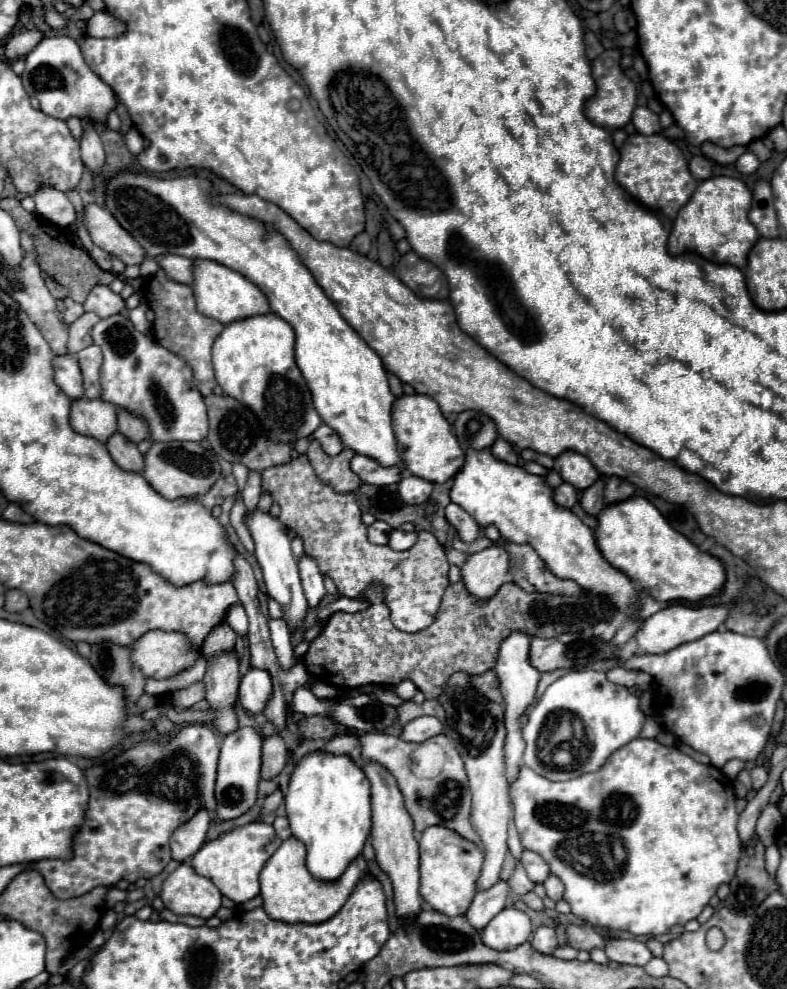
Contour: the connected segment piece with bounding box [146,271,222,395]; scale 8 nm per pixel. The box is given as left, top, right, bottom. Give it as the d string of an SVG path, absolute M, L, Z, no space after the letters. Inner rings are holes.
M158 271L158 291L148 291L148 293L150 293L150 295L146 295L148 305L156 315L156 319L154 319L156 341L190 365L190 369L194 373L194 381L198 383L196 387L200 389L202 395L212 393L216 381L214 381L210 349L212 349L214 337L218 337L218 333L222 331L222 323L198 313L192 287L178 285L174 281L166 281L166 277L162 277L162 271Z

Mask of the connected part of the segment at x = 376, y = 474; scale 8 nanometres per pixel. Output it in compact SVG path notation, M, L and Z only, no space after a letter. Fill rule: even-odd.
M356 455L350 467L364 483L370 483L370 485L390 485L402 479L402 469L398 465L384 467L376 459L366 455Z

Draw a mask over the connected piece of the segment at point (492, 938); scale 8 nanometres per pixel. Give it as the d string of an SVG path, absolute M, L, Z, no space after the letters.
M514 907L502 909L482 931L482 943L498 949L498 951L508 951L516 949L518 945L526 943L532 935L532 925L530 919L524 911L518 911Z

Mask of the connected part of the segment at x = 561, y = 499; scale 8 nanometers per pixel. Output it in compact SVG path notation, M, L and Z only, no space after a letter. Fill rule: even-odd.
M562 483L558 489L554 489L554 499L558 501L558 505L572 509L574 503L578 501L578 491L570 483Z

